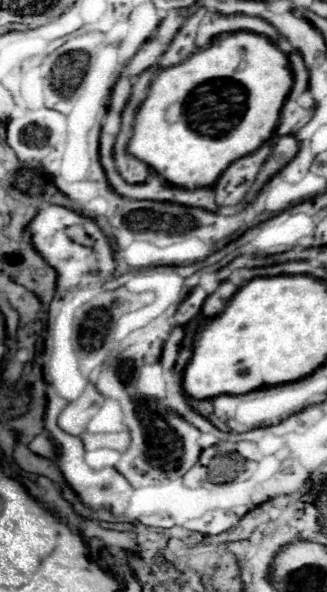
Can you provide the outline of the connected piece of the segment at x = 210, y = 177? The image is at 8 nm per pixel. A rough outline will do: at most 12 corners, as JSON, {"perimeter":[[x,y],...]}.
{"perimeter":[[266,36],[164,68],[128,154],[214,186],[276,130],[294,78]]}

